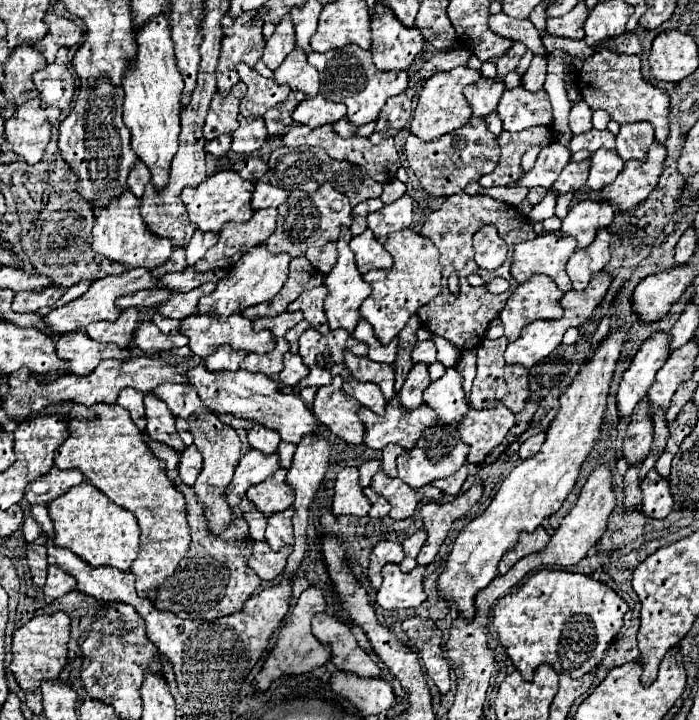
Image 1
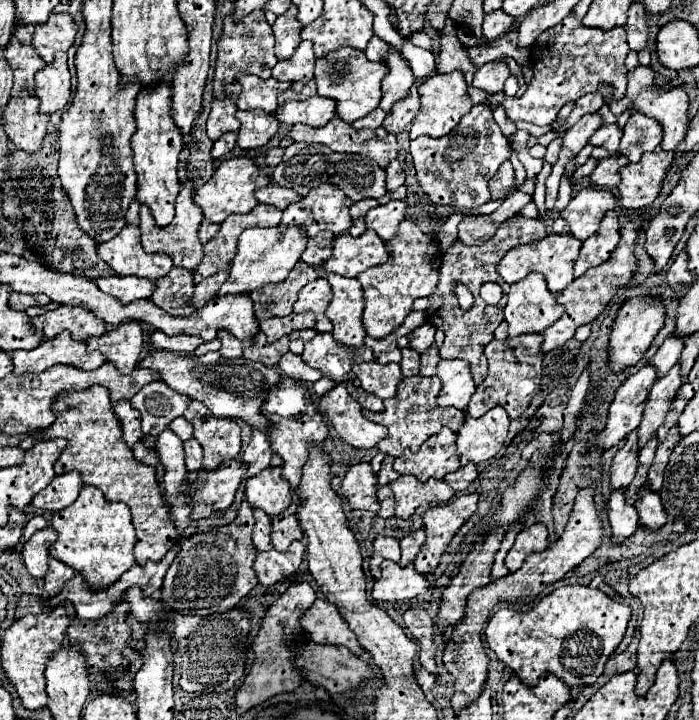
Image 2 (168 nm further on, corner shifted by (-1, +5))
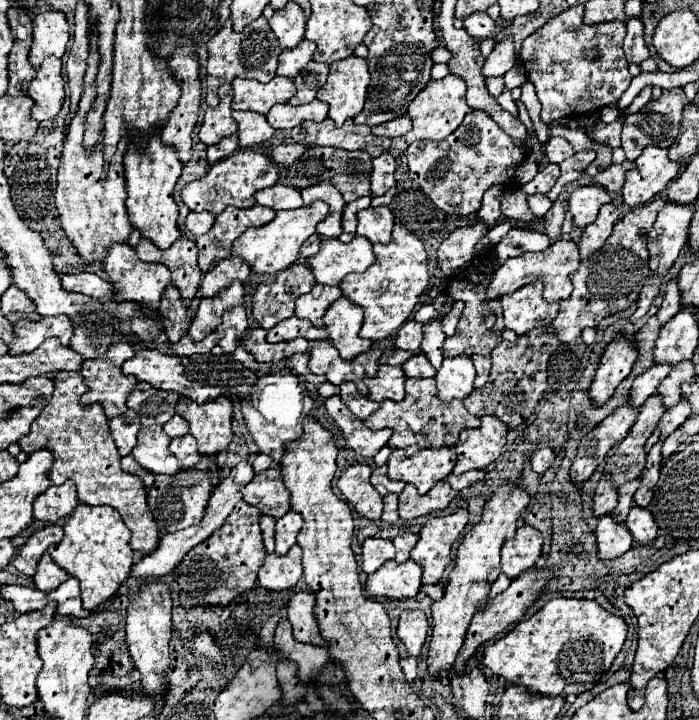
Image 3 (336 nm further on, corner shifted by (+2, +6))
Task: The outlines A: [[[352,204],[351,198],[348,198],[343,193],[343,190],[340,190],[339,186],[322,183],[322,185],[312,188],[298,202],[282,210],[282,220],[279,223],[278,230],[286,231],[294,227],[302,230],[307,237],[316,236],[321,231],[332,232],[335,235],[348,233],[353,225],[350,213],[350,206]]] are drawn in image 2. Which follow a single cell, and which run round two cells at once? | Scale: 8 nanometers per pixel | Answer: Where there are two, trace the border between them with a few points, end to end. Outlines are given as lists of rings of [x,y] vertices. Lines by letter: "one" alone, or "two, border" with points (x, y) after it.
A: one

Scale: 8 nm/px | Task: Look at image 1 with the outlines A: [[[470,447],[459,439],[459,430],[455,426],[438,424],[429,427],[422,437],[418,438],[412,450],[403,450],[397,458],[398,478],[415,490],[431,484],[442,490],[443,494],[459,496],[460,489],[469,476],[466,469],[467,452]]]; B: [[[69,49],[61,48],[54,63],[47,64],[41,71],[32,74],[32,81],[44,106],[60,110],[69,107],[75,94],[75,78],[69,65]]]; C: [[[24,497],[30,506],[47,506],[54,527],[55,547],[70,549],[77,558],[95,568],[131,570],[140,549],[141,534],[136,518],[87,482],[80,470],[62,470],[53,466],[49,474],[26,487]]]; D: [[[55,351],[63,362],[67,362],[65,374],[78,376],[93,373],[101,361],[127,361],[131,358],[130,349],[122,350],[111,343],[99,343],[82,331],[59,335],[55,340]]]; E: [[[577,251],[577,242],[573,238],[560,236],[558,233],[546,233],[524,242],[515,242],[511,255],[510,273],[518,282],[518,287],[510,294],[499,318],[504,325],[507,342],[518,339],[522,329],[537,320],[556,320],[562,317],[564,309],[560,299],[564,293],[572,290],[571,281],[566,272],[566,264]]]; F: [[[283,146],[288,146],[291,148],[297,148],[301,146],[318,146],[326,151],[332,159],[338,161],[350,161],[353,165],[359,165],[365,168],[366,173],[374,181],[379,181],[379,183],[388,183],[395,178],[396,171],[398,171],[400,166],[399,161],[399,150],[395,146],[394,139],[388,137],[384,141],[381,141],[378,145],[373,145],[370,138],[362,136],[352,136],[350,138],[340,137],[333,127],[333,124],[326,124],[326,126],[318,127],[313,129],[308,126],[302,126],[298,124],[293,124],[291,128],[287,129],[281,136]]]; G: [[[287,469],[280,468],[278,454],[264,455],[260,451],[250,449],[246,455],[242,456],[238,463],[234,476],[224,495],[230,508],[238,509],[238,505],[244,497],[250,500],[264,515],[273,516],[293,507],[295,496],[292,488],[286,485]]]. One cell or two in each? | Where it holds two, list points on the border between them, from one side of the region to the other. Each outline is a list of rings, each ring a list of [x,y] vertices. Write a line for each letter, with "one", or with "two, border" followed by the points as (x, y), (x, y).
A: two, border (465, 464), (451, 474), (430, 483)
B: one
C: two, border (85, 480), (73, 486), (64, 494), (60, 494), (47, 506)
D: one
E: two, border (519, 284), (536, 273), (542, 273), (559, 290), (564, 292)
F: one
G: two, border (281, 468), (253, 484), (244, 493), (245, 496)

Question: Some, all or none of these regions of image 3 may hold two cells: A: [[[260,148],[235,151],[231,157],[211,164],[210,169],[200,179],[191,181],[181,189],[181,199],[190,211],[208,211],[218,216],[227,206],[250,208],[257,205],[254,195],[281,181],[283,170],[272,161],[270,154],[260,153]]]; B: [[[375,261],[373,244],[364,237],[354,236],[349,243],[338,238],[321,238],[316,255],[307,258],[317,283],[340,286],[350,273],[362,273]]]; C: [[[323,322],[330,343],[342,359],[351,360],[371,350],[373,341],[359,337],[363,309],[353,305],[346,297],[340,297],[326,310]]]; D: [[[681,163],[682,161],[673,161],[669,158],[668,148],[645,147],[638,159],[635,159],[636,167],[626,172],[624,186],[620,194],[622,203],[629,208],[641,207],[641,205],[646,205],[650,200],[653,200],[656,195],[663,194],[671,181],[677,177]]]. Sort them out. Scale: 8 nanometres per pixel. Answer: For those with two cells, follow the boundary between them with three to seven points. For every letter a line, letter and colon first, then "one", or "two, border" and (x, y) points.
A: one
B: one
C: one
D: one

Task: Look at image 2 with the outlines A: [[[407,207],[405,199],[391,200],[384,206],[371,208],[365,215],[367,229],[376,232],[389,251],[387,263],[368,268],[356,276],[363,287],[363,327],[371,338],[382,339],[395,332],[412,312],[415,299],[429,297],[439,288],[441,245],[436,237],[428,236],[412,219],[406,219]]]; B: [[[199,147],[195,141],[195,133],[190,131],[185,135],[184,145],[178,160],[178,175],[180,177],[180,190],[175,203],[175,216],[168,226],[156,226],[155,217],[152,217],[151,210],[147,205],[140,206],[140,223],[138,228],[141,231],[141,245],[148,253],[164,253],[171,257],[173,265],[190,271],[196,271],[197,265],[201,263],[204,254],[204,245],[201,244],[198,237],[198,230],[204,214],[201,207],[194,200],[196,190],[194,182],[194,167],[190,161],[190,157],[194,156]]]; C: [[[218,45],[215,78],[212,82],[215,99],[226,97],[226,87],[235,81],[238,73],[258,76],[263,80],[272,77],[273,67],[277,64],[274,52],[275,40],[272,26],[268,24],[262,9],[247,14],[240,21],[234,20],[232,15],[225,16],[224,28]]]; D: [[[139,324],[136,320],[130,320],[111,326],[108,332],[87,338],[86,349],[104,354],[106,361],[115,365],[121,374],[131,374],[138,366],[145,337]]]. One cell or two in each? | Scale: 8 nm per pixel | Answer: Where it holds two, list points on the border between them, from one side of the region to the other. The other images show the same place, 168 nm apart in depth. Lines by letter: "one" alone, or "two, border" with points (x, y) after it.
A: two, border (405, 219), (399, 224), (394, 236), (385, 242)
B: one
C: one
D: one

